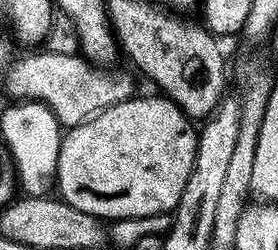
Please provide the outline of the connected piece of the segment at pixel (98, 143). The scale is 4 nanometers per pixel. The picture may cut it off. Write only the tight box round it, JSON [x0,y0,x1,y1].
[54,96,198,220]

